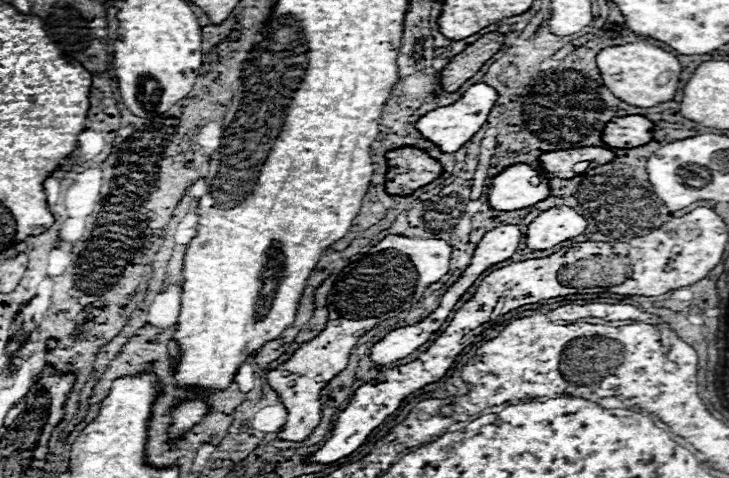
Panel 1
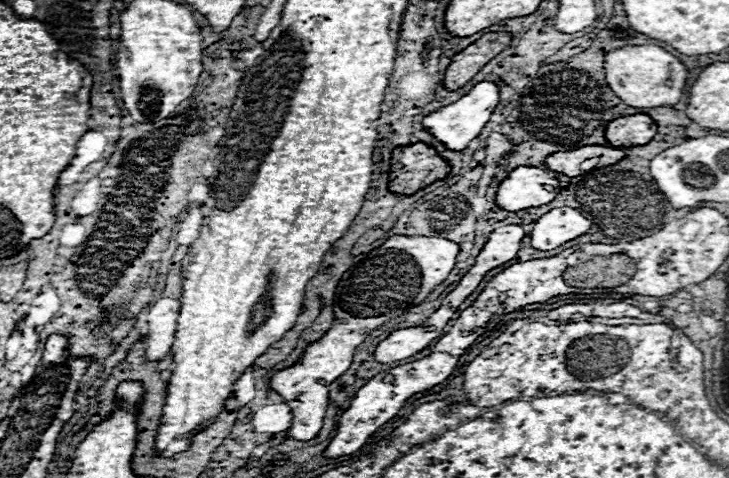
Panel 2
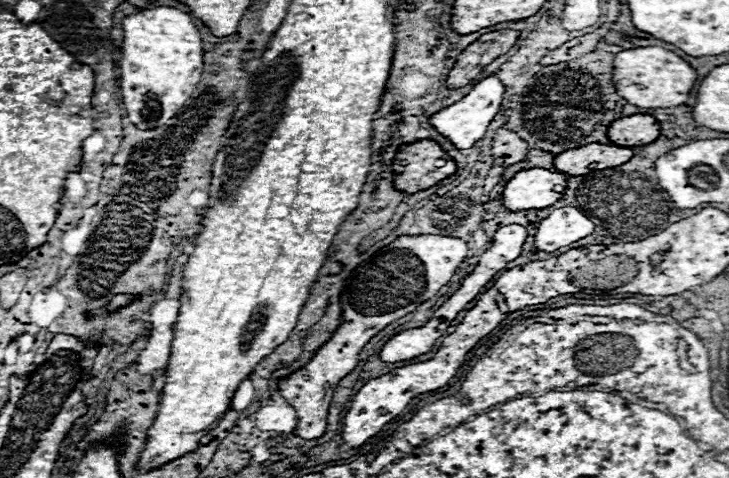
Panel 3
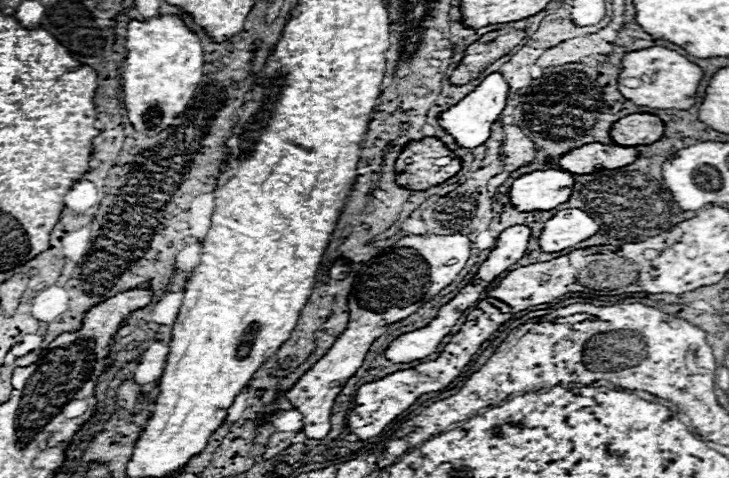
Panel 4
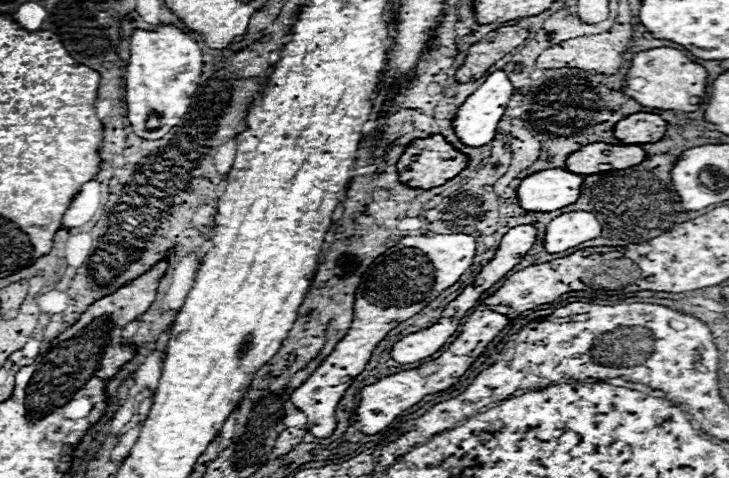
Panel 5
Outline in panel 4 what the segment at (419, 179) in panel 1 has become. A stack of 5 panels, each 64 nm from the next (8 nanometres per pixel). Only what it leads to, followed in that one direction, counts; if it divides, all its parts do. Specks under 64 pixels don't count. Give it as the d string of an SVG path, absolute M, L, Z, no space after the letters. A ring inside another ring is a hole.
M438 138L408 142L394 164L396 184L406 190L428 190L458 174L460 168L460 160ZM438 158L450 158L450 162L436 166Z

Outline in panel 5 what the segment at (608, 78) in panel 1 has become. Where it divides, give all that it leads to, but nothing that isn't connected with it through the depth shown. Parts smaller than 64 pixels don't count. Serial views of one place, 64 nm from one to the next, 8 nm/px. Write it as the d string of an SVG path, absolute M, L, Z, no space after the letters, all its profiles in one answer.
M652 48L634 54L626 76L642 76L646 78L646 86L642 90L624 90L638 104L660 110L676 110L676 112L694 112L698 110L698 102L704 96L706 76L704 66L688 60L680 50L674 48Z

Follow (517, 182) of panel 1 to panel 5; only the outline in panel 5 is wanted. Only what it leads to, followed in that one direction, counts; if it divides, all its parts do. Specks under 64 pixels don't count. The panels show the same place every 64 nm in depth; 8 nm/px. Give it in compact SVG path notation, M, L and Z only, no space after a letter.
M548 168L526 176L516 188L518 202L528 212L554 212L576 202L582 176L564 168Z

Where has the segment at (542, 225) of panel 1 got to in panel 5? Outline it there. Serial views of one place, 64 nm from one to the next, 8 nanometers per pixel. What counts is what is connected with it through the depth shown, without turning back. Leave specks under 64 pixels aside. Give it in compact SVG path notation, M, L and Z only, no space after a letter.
M574 210L560 214L554 218L544 234L544 248L546 252L562 252L568 248L574 248L586 240L598 238L602 234L602 226L594 218L594 214L584 210Z

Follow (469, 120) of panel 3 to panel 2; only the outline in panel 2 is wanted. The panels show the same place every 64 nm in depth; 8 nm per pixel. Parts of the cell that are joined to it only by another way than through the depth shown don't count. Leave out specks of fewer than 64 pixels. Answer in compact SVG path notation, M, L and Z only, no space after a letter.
M482 80L478 82L466 96L462 96L460 100L456 100L454 104L450 106L442 106L440 110L436 112L430 112L428 116L422 118L422 126L436 138L440 140L448 150L464 150L466 144L470 140L474 140L480 130L486 126L486 122L490 120L490 114L494 112L494 108L498 106L500 102L500 96L498 96L498 86L494 82L488 82L488 80Z

